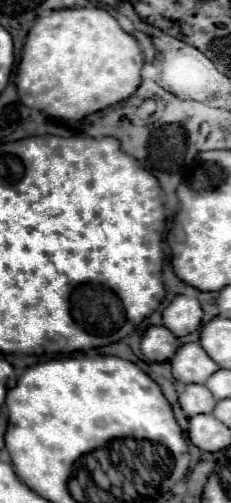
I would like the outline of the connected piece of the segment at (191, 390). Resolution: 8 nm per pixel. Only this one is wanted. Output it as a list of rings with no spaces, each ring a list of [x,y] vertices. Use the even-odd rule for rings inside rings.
[[[185,385],[185,391],[179,395],[179,405],[187,417],[211,413],[215,403],[215,397],[205,389],[205,385]]]

